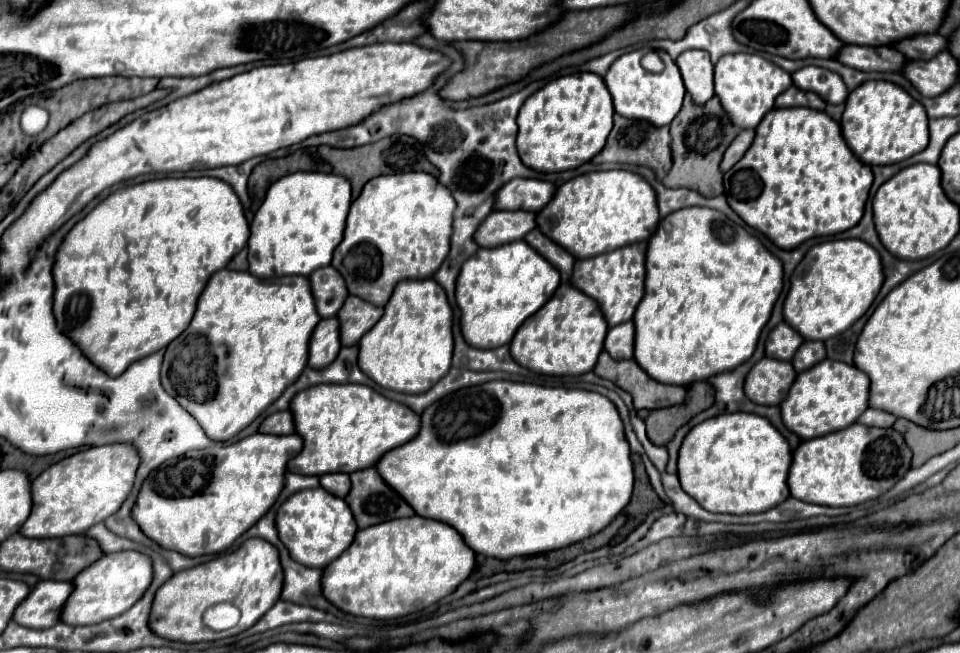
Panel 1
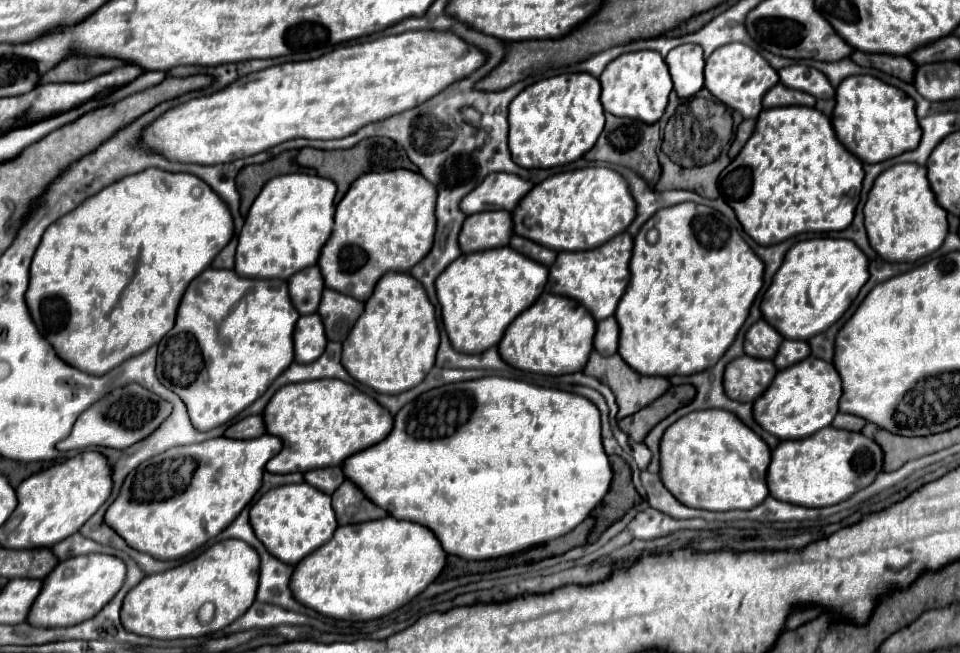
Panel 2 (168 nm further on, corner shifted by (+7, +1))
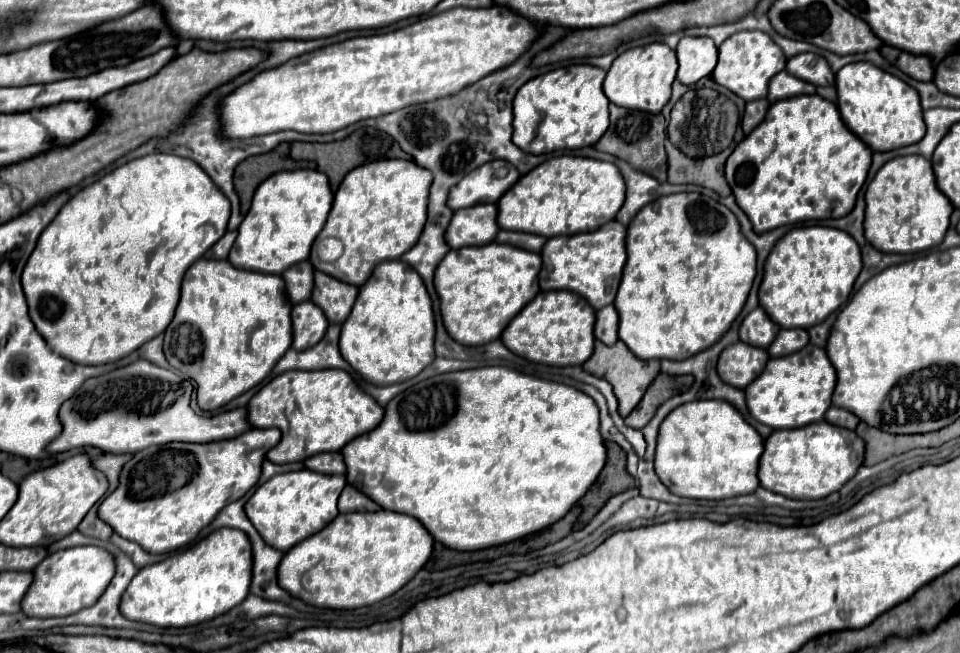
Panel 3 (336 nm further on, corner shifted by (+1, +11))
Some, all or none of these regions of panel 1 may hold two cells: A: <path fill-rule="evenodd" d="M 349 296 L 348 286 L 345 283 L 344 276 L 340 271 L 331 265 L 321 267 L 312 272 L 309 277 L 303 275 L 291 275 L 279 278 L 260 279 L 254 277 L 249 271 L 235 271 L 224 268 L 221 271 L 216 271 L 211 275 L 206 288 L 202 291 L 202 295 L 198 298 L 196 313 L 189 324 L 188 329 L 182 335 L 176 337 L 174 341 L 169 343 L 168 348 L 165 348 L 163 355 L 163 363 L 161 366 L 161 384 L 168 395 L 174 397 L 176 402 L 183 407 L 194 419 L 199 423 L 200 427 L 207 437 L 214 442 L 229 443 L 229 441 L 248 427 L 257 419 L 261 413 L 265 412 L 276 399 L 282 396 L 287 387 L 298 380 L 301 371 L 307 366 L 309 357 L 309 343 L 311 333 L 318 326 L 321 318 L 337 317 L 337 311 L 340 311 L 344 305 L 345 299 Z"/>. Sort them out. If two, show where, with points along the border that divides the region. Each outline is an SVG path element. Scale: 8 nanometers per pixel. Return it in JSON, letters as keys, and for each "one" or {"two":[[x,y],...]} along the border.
{"A":{"two":[[309,277],[308,281],[311,287],[312,298],[315,302],[316,312],[321,317]]}}

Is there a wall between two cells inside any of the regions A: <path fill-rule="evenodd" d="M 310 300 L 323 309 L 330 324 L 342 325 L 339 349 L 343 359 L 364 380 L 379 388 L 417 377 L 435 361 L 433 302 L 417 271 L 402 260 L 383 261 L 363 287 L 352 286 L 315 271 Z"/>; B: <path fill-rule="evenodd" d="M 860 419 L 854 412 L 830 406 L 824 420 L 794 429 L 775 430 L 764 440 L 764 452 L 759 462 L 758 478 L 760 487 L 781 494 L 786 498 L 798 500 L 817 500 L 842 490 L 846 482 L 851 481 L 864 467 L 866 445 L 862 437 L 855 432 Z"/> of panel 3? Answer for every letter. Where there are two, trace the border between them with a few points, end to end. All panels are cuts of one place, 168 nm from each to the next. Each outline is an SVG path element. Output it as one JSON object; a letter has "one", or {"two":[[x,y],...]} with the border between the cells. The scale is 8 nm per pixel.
{"A":{"two":[[359,287],[356,299],[342,325]]},"B":{"two":[[824,420],[826,419],[836,425],[853,429]]}}

